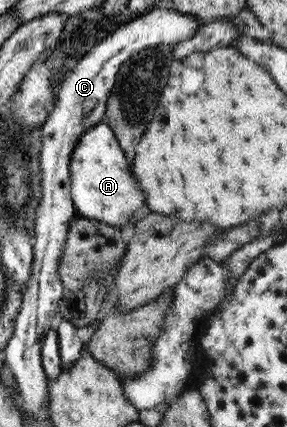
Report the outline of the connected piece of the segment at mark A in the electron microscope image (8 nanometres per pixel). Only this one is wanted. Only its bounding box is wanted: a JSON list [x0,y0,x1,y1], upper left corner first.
[69,123,145,229]

